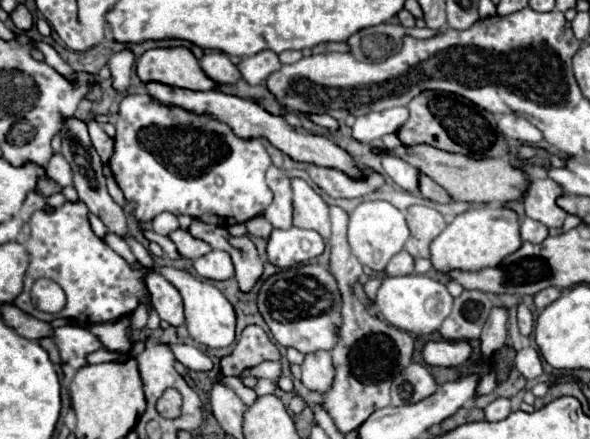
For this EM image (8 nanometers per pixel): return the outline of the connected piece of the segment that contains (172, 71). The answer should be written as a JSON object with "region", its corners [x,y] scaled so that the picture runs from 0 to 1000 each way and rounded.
{"region":[[[261,109],[244,118],[231,141],[234,178],[251,187],[271,187],[281,196],[315,200],[315,205],[363,205],[359,187],[336,150],[329,123],[312,109]]]}

